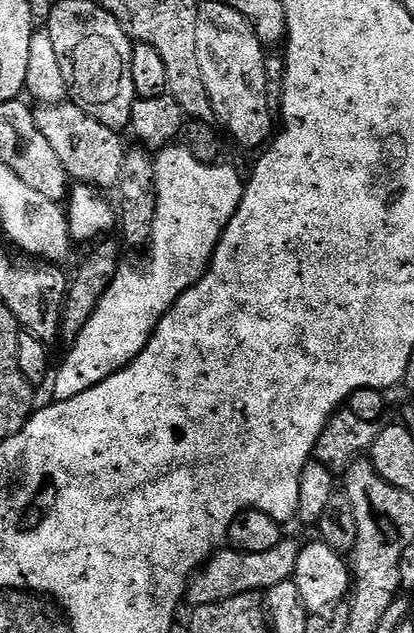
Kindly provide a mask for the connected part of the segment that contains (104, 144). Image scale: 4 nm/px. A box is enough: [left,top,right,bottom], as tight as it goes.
[35,103,126,190]

